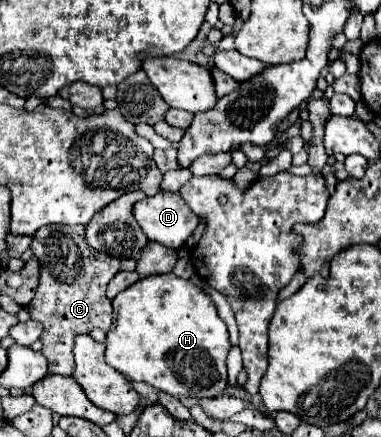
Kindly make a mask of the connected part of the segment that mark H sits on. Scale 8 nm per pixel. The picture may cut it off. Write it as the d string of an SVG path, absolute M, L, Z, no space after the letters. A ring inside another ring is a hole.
M172 273L150 275L128 287L112 301L114 321L106 337L106 363L130 381L142 381L178 399L204 399L222 395L226 389L226 353L230 349L228 329L218 317L212 299L194 283Z

